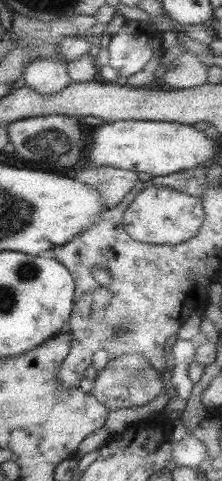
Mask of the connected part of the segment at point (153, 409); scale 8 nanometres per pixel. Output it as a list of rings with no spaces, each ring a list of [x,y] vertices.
[[[169,370],[163,371],[163,373],[161,373],[161,382],[163,383],[164,390],[159,393],[155,399],[147,402],[142,406],[109,411],[103,427],[108,432],[120,433],[142,418],[147,418],[155,413],[161,413],[163,407],[166,405],[168,399],[170,398],[168,390],[170,388],[173,389],[172,383],[170,382]]]

